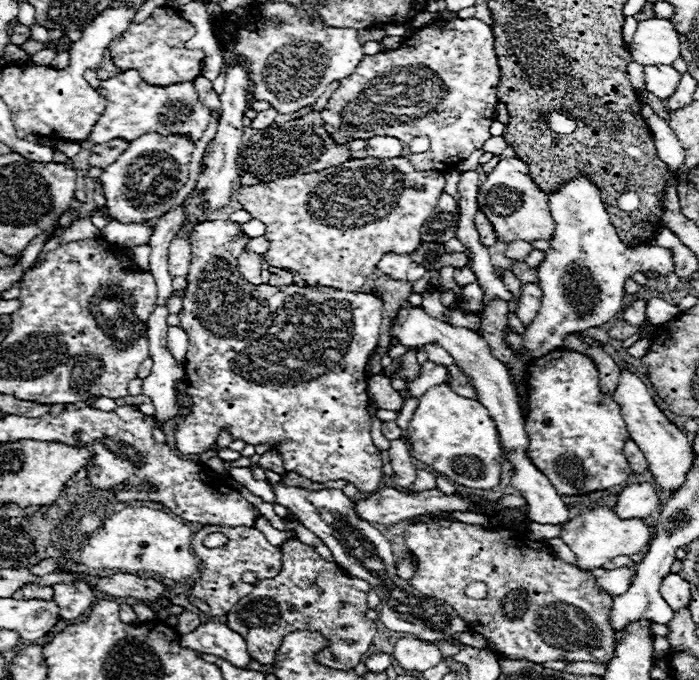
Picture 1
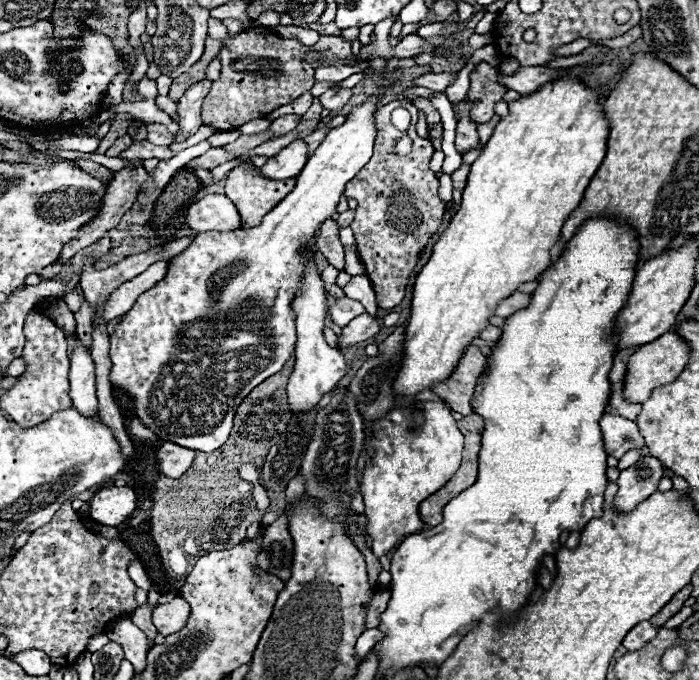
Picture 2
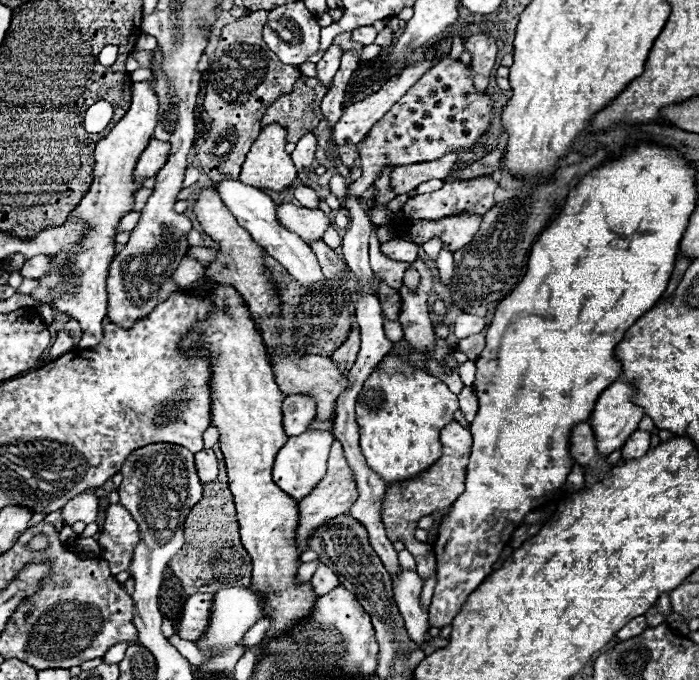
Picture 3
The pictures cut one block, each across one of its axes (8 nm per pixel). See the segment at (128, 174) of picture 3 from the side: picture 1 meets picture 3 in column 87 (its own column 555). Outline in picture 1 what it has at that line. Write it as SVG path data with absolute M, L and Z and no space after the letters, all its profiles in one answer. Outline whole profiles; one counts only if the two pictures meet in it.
M586 178L572 180L566 186L562 186L560 192L550 194L550 210L556 222L556 230L550 242L552 248L546 252L544 262L538 266L538 278L540 278L540 288L542 288L542 306L532 326L526 328L524 336L512 332L506 338L506 344L512 348L512 352L518 354L518 346L526 344L528 350L532 352L532 358L540 358L560 348L562 340L570 332L584 332L588 328L600 328L608 324L622 310L622 300L626 296L626 290L624 290L626 278L632 278L636 272L653 272L660 276L668 276L675 272L672 250L662 248L662 246L640 246L640 248L628 250L624 246L624 242L616 234L616 228L610 222L610 216L602 204L598 188L592 186L592 182Z

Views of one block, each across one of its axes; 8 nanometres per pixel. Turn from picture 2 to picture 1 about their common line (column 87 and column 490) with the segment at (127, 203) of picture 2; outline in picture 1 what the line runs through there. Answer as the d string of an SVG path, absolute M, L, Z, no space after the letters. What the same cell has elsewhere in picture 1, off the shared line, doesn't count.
M478 212L474 216L474 222L476 222L476 230L480 234L480 242L484 242L484 246L494 246L496 244L496 236L494 236L494 228L492 224L488 222L488 218L484 216L484 212Z

